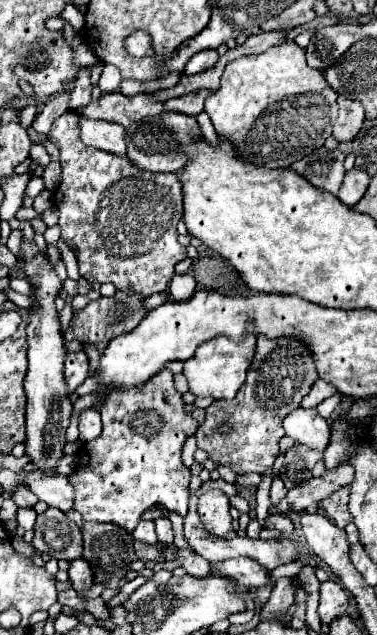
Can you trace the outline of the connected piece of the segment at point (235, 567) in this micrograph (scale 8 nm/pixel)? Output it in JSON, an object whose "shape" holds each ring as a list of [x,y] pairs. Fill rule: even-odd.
{"shape":[[[234,558],[234,560],[226,560],[226,562],[216,562],[216,564],[212,564],[212,570],[220,570],[226,576],[236,578],[246,588],[268,586],[272,582],[270,570],[252,558]]]}

